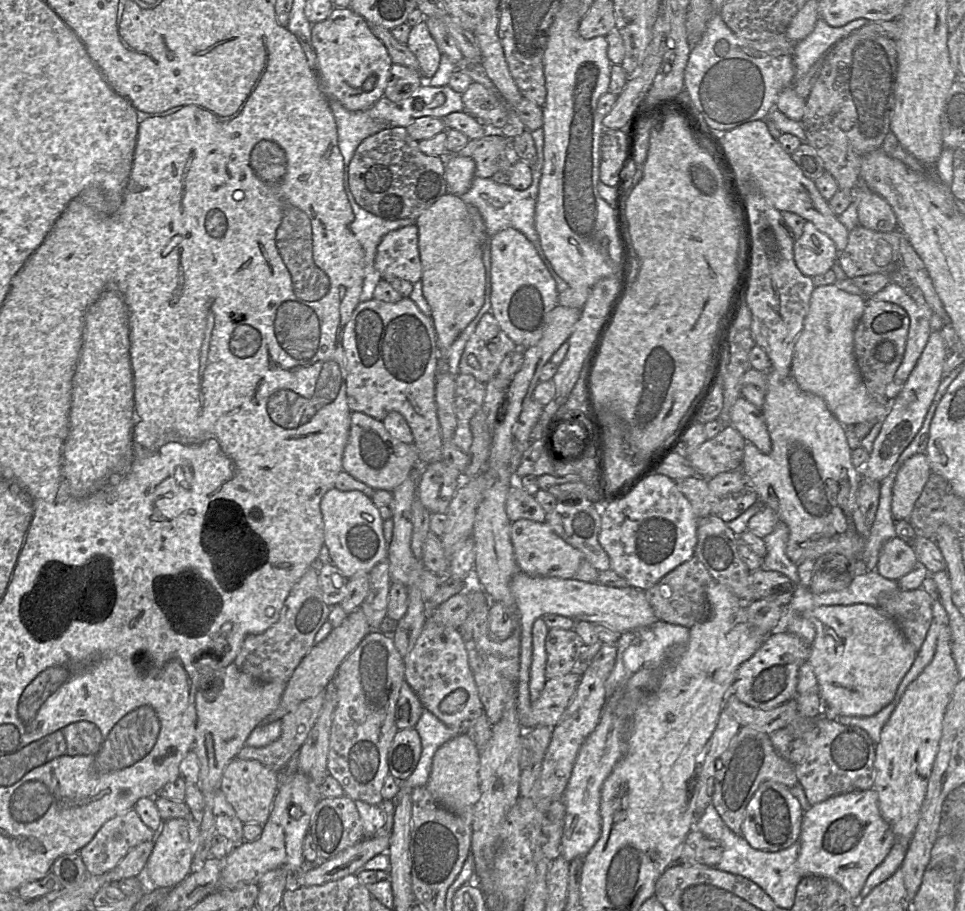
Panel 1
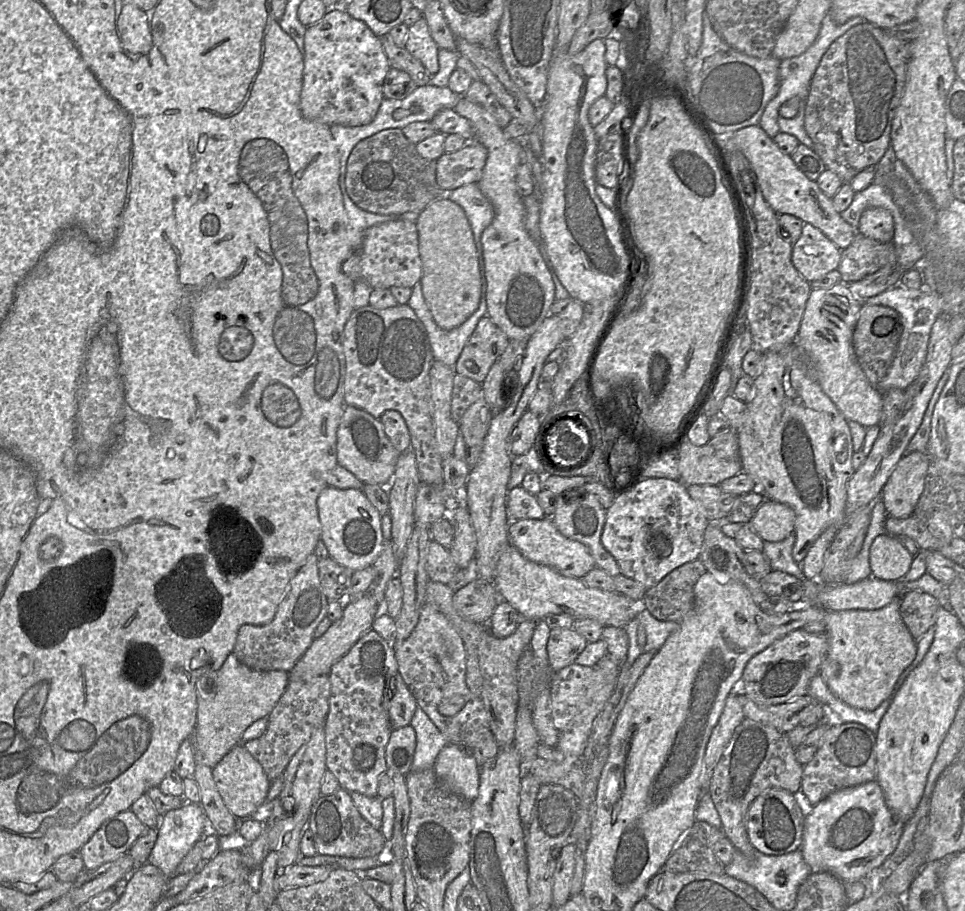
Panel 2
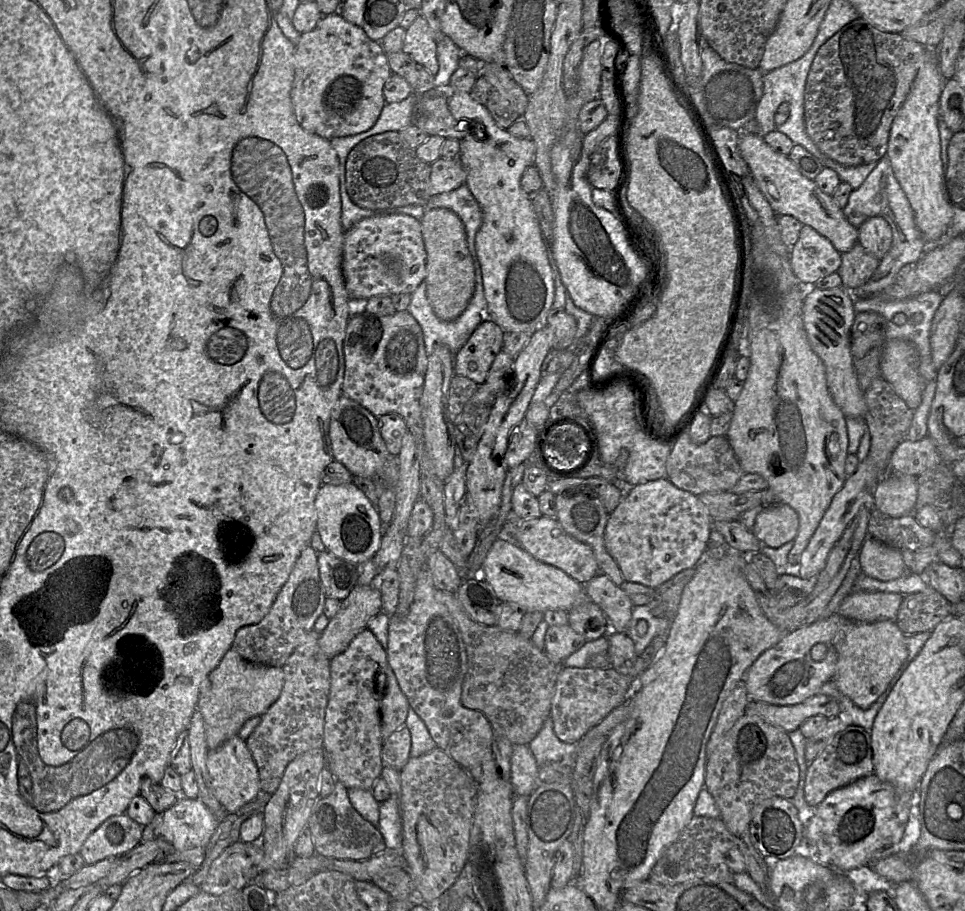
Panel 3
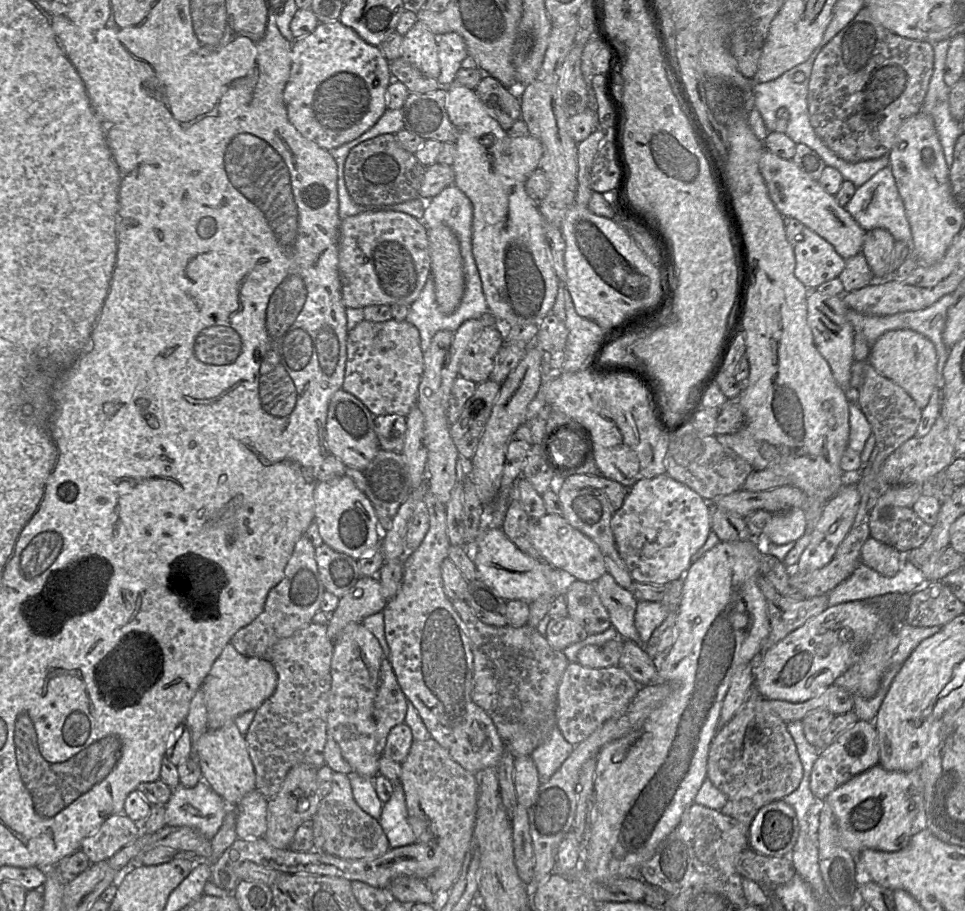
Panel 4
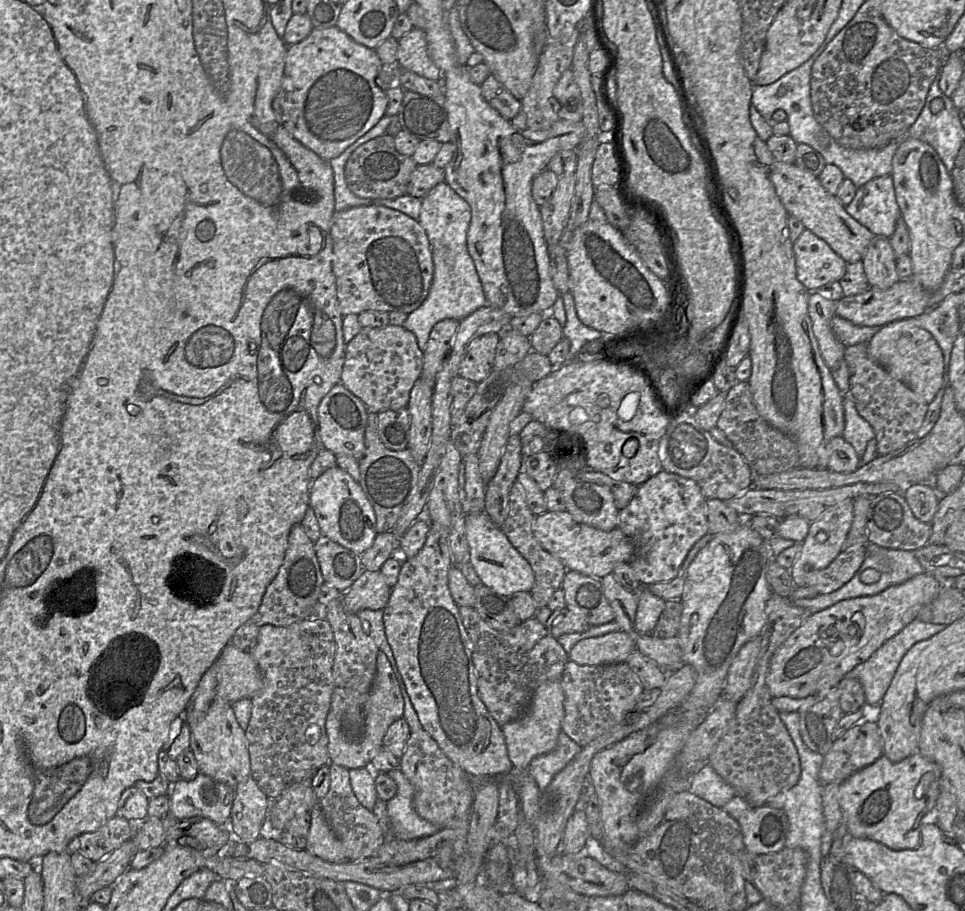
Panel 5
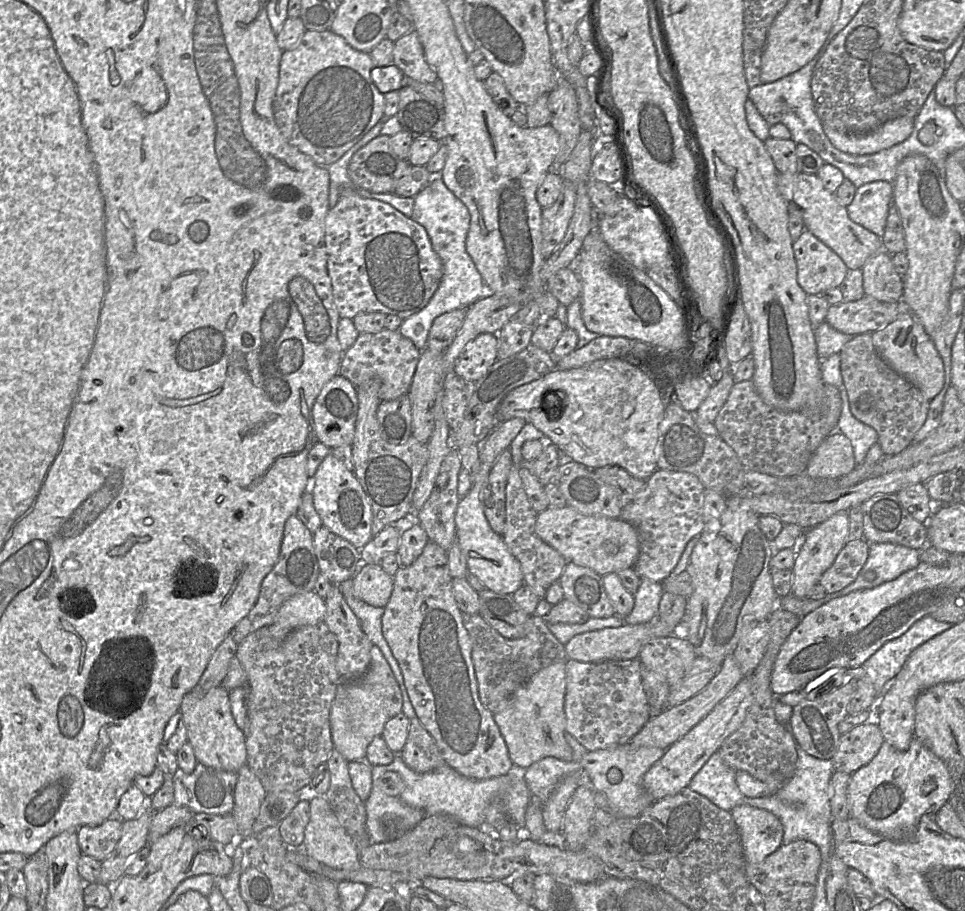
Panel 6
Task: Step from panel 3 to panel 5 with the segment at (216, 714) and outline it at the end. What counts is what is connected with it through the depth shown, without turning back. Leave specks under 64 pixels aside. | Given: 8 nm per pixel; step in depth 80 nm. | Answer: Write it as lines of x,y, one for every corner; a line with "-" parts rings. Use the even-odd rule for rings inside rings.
229,642
216,660
216,664
218,679
216,699
221,699
231,704
243,698
251,699
261,689
262,674
250,652
240,650

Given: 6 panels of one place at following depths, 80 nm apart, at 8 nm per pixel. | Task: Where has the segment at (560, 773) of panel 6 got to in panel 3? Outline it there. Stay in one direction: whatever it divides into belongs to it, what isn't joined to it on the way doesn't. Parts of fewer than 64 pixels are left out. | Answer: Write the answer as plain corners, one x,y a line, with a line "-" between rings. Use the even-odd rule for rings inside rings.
551,715
529,744
538,767
548,762
572,761
575,747
576,745
565,743
556,736

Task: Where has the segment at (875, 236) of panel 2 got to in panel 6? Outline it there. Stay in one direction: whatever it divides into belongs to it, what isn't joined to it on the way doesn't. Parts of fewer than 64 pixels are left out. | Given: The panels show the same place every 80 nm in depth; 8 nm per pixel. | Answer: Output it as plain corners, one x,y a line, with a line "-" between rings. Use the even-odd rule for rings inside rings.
886,250
871,256
862,271
865,295
887,303
902,300
902,276
895,270
891,254

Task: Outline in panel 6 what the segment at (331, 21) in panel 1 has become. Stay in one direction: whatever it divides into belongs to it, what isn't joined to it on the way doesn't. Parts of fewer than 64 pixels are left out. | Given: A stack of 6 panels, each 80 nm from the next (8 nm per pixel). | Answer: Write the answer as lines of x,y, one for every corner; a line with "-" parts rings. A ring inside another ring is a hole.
308,31
291,49
284,50
279,66
279,81
273,101
274,119
285,139
316,164
328,167
382,121
385,97
375,86
371,70
375,67
369,53
352,48
343,37
325,31

